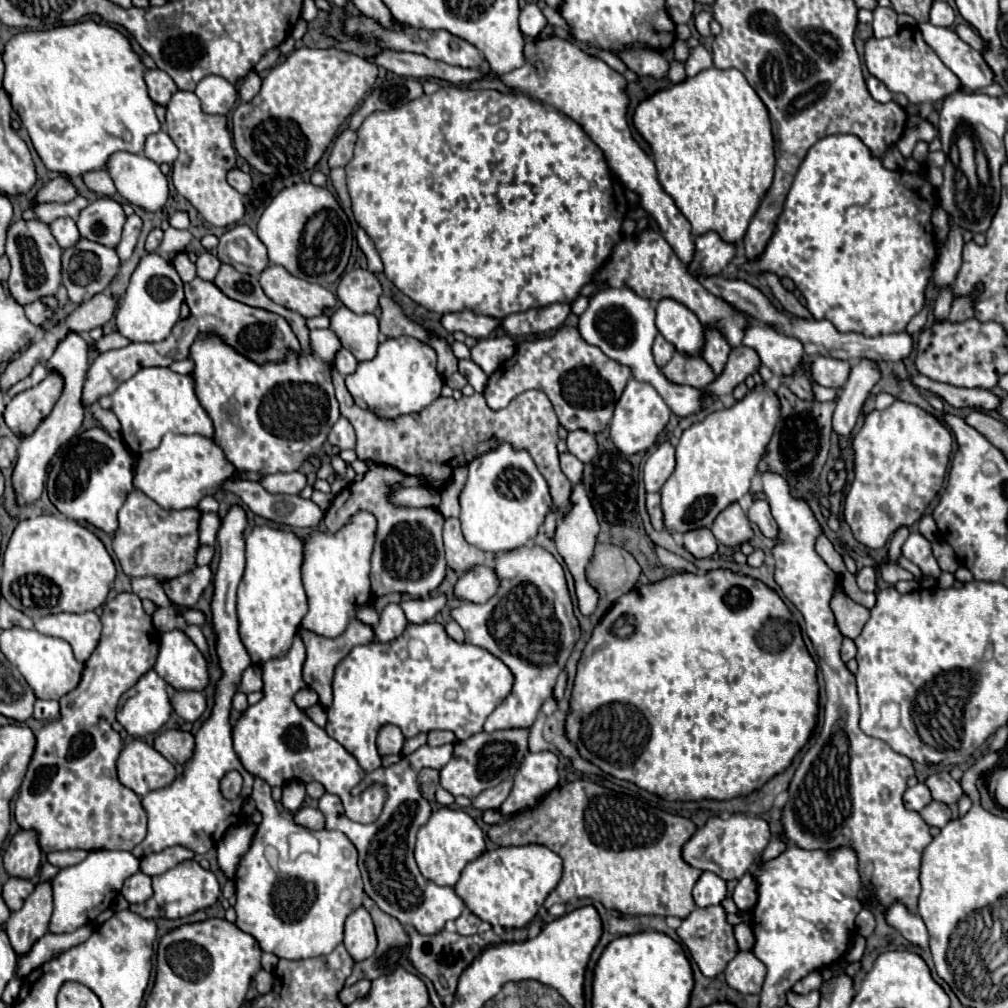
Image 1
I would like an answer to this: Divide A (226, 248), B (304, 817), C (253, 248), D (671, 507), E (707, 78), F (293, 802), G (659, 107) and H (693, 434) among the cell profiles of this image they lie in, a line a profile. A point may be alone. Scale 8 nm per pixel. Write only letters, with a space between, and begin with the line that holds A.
A C
B
D H
E G
F

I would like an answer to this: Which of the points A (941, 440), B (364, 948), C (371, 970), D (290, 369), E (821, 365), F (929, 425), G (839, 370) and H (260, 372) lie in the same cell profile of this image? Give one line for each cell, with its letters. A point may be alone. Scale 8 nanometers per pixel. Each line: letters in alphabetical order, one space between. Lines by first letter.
A F
B
C
D H
E G

